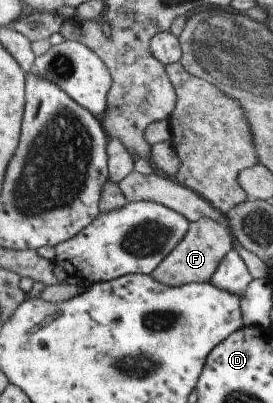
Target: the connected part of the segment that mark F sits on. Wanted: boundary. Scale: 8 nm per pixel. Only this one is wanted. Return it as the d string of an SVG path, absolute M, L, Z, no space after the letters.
M202 218L200 221L191 222L185 239L174 248L174 251L150 275L156 281L167 286L210 282L221 261L235 249L234 243L235 239L228 225L210 218Z

